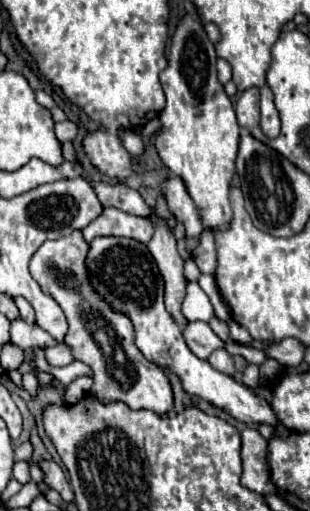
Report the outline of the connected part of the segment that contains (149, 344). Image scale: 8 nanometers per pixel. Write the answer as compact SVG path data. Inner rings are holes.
M100 236L90 242L88 248L88 278L92 282L92 288L112 306L112 310L128 314L134 330L136 330L136 348L148 358L150 362L156 362L156 366L164 366L166 370L172 370L184 388L184 392L198 396L212 406L224 410L232 418L244 424L272 424L276 426L278 436L288 436L290 430L286 430L274 416L270 404L256 396L250 388L236 382L232 376L222 374L214 370L206 360L196 358L190 348L184 342L182 328L174 322L174 318L166 312L164 306L164 280L158 272L158 266L148 252L148 248L142 242L136 242L132 238L116 238L116 236Z

